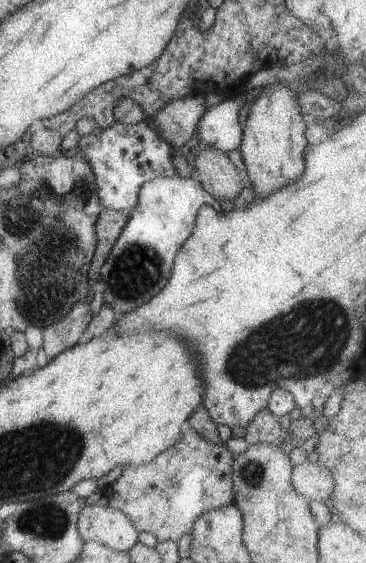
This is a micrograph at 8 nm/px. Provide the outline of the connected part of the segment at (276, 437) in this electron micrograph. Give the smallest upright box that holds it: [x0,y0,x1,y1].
[243,408,287,447]

